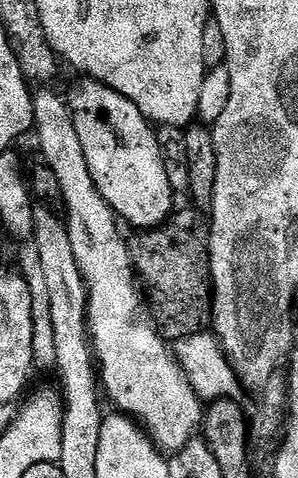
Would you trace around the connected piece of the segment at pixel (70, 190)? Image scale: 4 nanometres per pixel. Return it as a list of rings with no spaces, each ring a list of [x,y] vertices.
[[[40,89],[32,96],[32,121],[34,124],[34,136],[40,142],[40,151],[44,154],[44,159],[48,162],[48,167],[52,170],[52,175],[56,178],[56,183],[60,186],[60,195],[64,198],[64,211],[68,232],[70,233],[70,246],[74,249],[74,261],[78,261],[78,269],[84,278],[84,284],[88,286],[88,330],[94,348],[95,358],[98,360],[98,375],[102,380],[102,391],[108,399],[113,403],[117,412],[123,413],[136,420],[141,427],[145,428],[152,437],[152,442],[165,453],[175,453],[184,448],[192,439],[197,438],[198,432],[201,430],[204,422],[205,404],[202,402],[195,389],[190,385],[190,381],[186,377],[186,373],[180,368],[173,348],[170,346],[169,340],[165,339],[160,334],[155,322],[150,318],[149,308],[146,306],[145,296],[142,294],[141,284],[138,282],[136,269],[132,261],[132,253],[129,244],[124,244],[124,239],[120,236],[121,224],[118,222],[118,216],[113,211],[112,206],[106,201],[106,197],[102,197],[102,193],[98,193],[98,185],[94,185],[94,177],[90,177],[90,165],[86,165],[86,153],[82,153],[82,141],[78,141],[78,129],[74,129],[74,121],[72,120],[72,109],[68,106],[67,98],[62,94],[55,95],[54,92],[48,91],[52,89]]]

